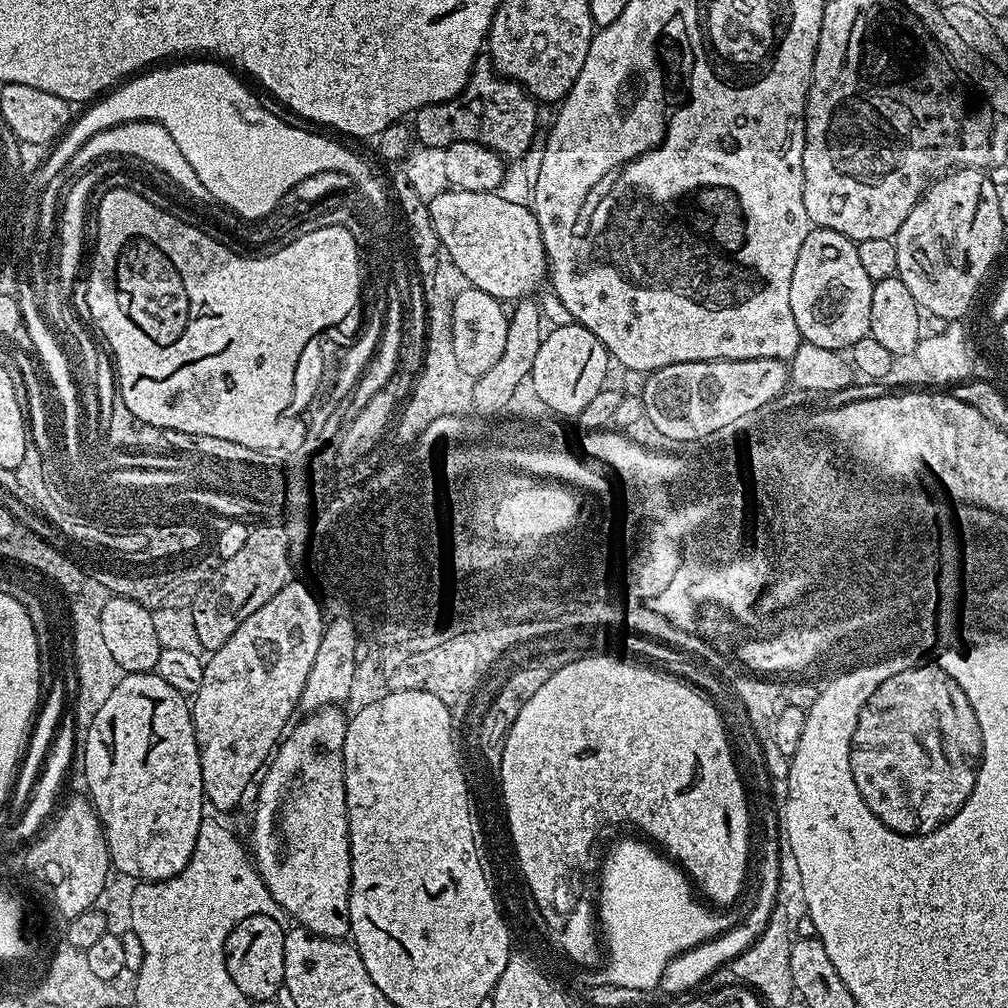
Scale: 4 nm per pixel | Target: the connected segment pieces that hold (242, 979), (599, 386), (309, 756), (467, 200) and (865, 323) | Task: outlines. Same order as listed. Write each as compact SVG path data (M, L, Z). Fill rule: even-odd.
M267 914L242 918L230 930L224 943L224 965L230 974L230 982L252 1000L272 1000L284 983L284 934L280 920Z
M567 323L543 337L535 355L531 378L534 390L538 390L538 398L542 398L549 413L560 418L576 418L582 406L587 406L590 398L605 388L610 357L606 346L593 332L578 323Z
M329 706L317 708L303 718L301 724L291 725L259 777L260 789L256 792L256 809L252 812L250 859L285 917L293 916L299 927L315 936L342 940L349 935L348 895L352 881L344 785L344 743L349 717L343 707Z
M455 190L437 191L432 197L433 200L426 205L426 211L432 219L434 230L437 232L437 238L440 240L441 249L452 259L452 264L465 276L467 283L471 287L482 290L486 294L490 294L494 299L501 302L517 302L522 299L531 297L532 291L539 286L540 283L545 283L548 276L548 255L544 249L544 243L542 242L542 234L540 233L540 227L538 226L538 218L532 213L531 207L527 203L519 204L516 200L507 200L506 197L500 196L499 191L495 192L457 192Z
M813 227L806 234L806 242L802 242L802 250L798 250L798 262L794 262L794 278L790 278L790 310L794 310L794 322L798 322L798 330L803 342L813 343L814 346L825 347L826 350L839 353L851 349L854 342L858 342L862 337L870 333L870 298L872 297L872 286L874 281L866 275L866 270L862 266L862 261L858 258L856 249L857 241L846 238L838 234L838 230L826 230L825 228Z

